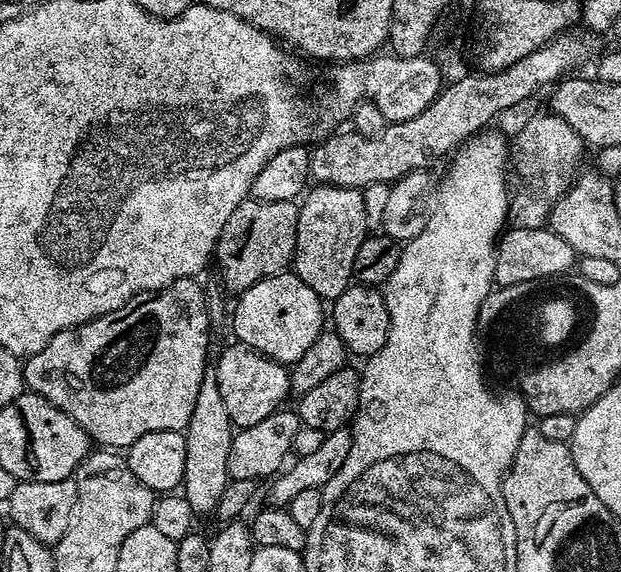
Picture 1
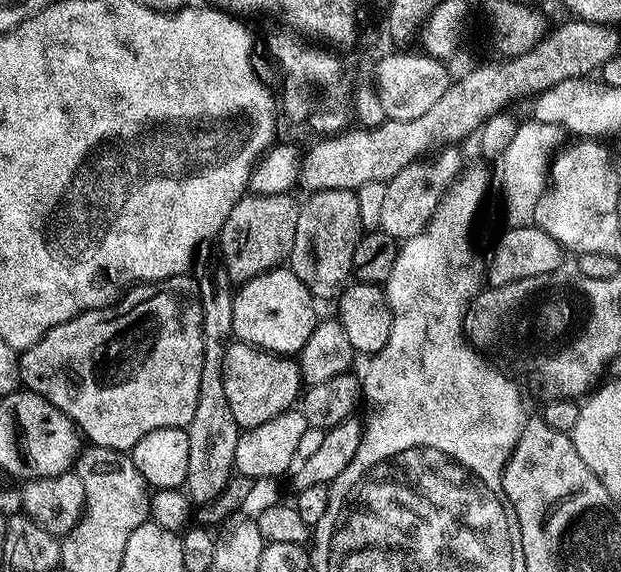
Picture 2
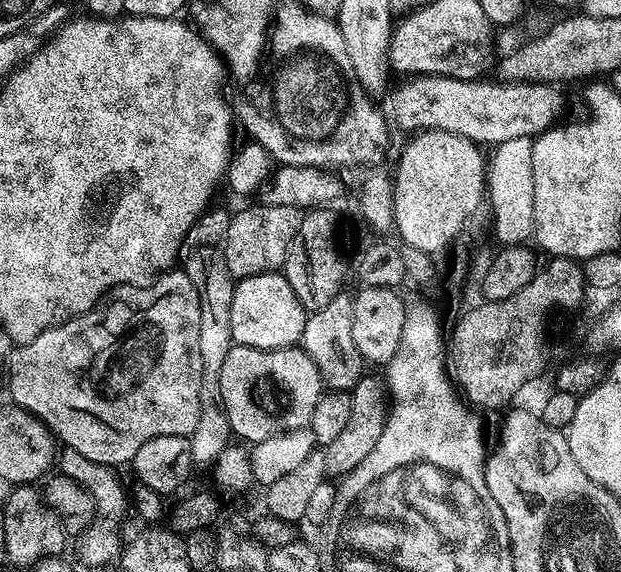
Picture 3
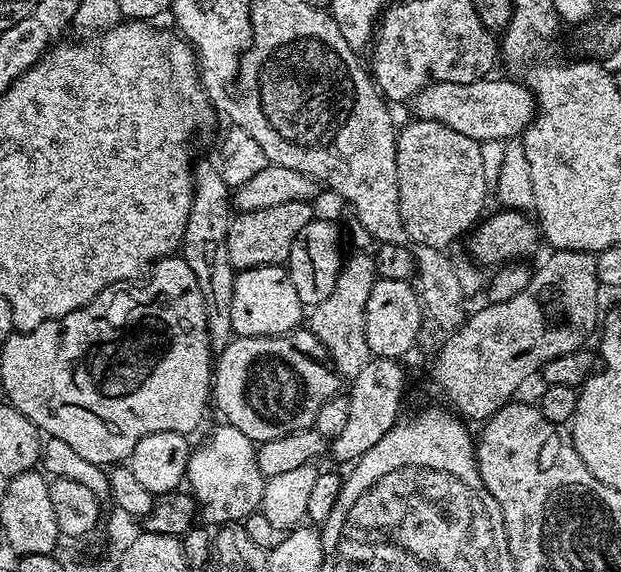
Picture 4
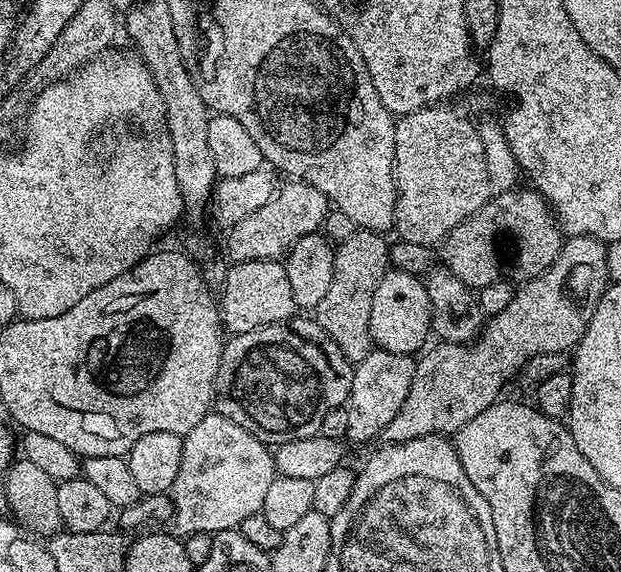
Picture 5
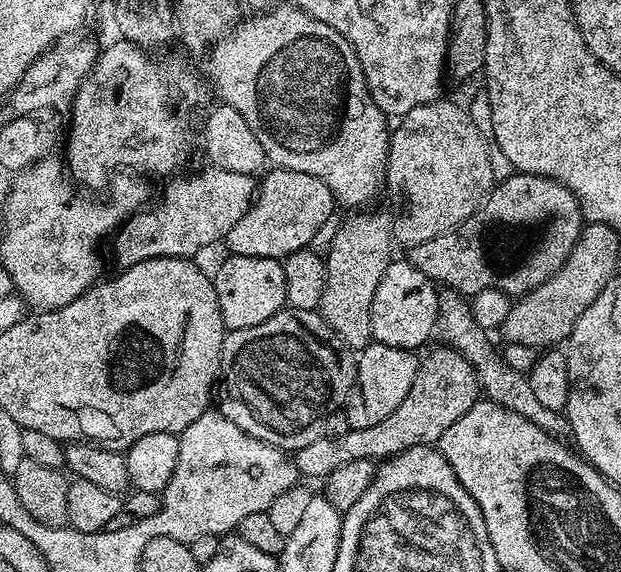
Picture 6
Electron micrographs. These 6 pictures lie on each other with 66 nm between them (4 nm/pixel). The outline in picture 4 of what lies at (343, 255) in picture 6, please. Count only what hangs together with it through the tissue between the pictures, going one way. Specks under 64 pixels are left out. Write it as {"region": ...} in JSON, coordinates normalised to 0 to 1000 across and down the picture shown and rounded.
{"region":[[[597,446],[567,448],[552,456],[541,505],[519,528],[512,528],[494,547],[493,566],[502,572],[502,580],[509,586],[509,594],[528,614],[527,628],[533,642],[539,645],[549,659],[565,661],[576,654],[583,635],[583,601],[576,593],[576,580],[567,575],[567,566],[573,570],[585,565],[583,540],[589,531],[589,521],[596,514],[599,498],[605,495],[609,484],[602,474],[602,455]]]}

